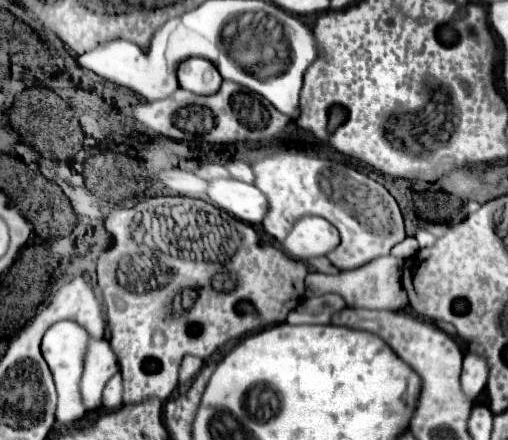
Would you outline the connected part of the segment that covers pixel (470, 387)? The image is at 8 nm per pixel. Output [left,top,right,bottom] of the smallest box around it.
[460,355,488,401]

